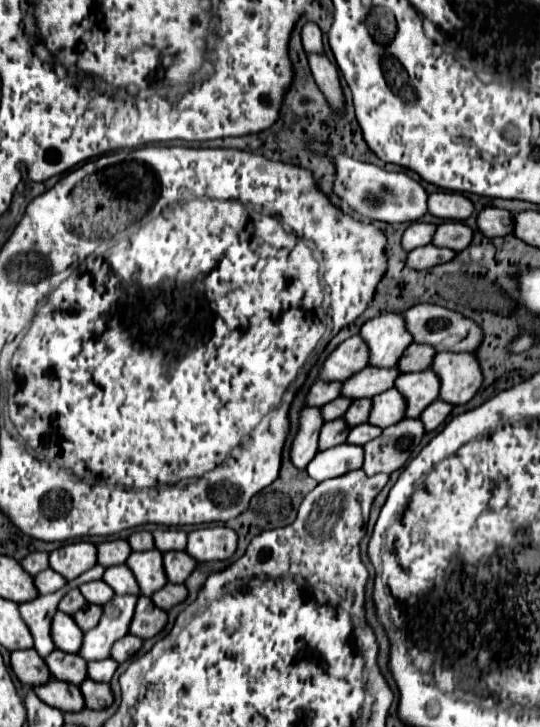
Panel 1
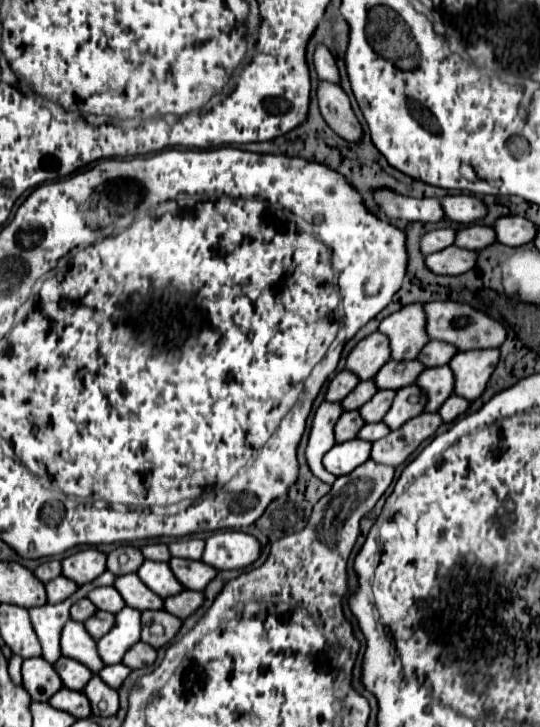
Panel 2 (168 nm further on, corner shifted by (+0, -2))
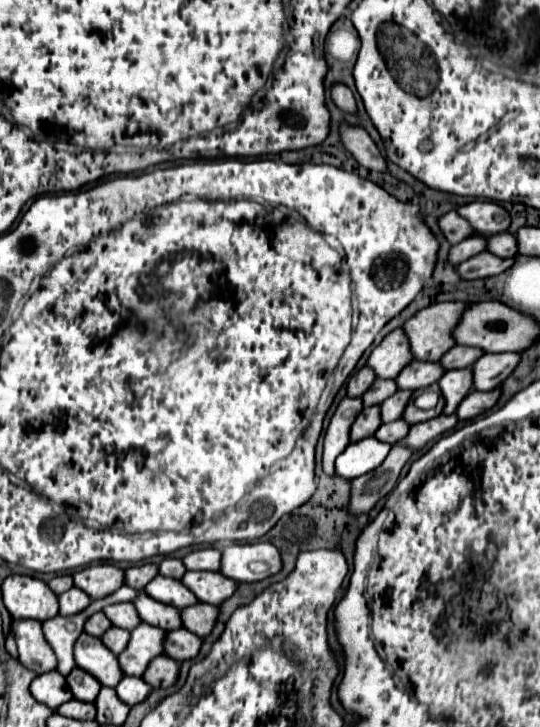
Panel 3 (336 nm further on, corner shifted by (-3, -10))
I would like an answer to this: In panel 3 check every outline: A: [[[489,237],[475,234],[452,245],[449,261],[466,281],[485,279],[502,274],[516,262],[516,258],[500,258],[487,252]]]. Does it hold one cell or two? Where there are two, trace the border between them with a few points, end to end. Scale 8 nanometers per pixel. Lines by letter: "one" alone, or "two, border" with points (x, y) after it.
A: two, border (486, 251), (484, 250), (461, 261), (457, 266)

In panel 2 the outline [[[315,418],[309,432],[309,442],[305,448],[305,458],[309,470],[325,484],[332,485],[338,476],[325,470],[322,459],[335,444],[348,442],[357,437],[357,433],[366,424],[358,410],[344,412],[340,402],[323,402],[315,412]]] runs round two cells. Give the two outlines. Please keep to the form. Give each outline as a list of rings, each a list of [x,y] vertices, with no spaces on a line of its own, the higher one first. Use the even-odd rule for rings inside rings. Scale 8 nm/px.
[[[323,402],[315,412],[315,418],[309,432],[309,442],[305,448],[305,458],[309,470],[325,484],[332,485],[338,476],[325,470],[322,459],[326,452],[335,446],[334,427],[337,419],[344,412],[340,402]]]
[[[358,410],[343,412],[334,427],[334,438],[337,444],[348,442],[357,437],[357,433],[366,423],[361,419]]]

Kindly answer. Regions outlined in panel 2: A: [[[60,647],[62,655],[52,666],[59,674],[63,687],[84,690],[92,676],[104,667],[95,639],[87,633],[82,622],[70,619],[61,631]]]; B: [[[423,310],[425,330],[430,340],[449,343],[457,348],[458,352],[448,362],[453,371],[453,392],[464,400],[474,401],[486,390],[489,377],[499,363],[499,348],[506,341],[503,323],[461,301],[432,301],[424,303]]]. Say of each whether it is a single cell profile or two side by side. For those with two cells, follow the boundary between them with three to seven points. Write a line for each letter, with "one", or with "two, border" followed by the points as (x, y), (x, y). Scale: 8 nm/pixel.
A: two, border (62, 655), (82, 662), (94, 674)
B: two, border (498, 349), (491, 347), (458, 351)

